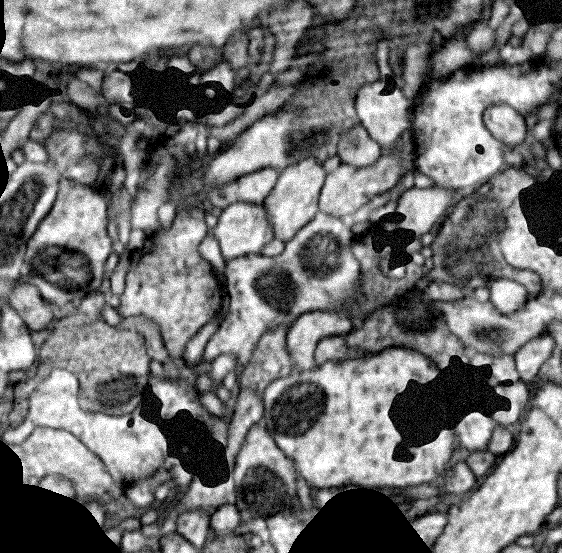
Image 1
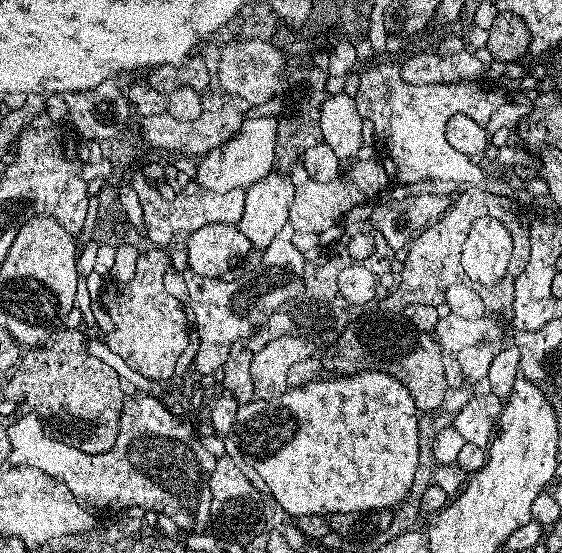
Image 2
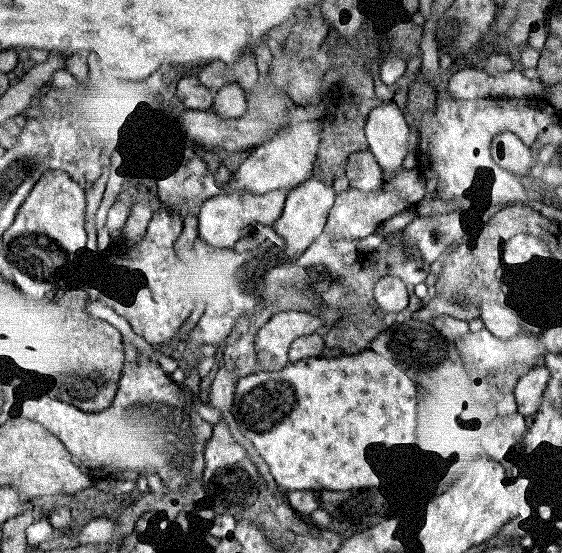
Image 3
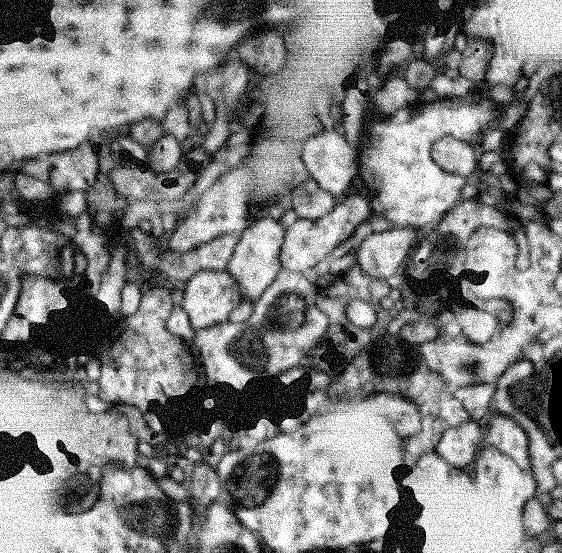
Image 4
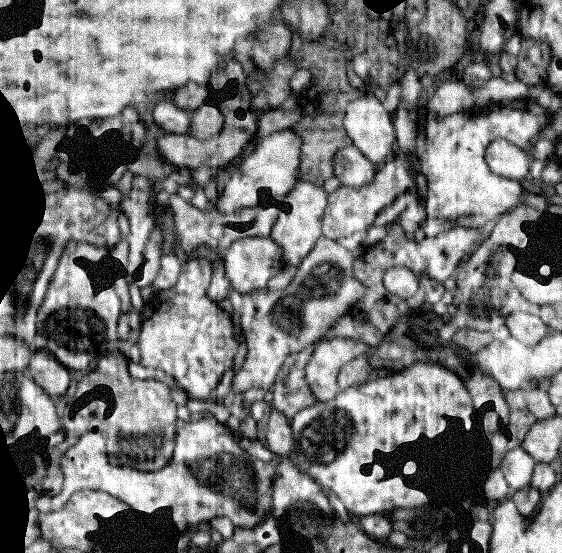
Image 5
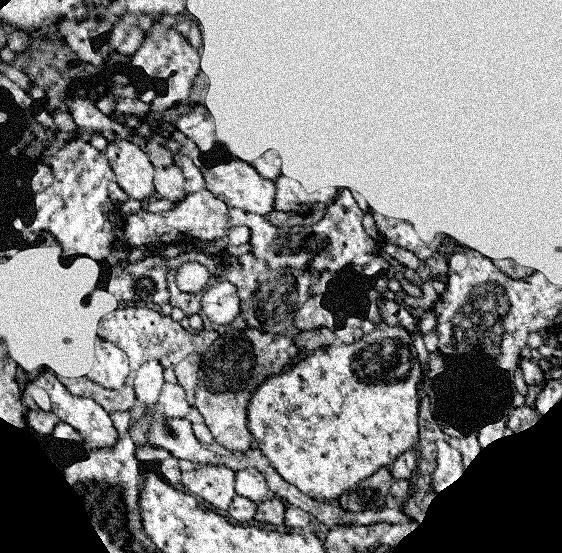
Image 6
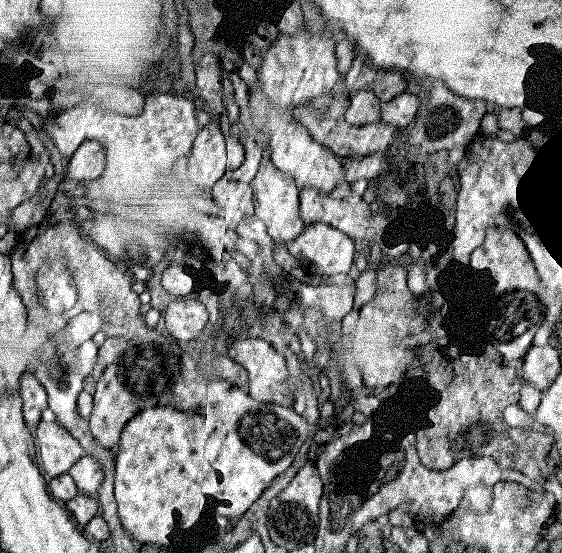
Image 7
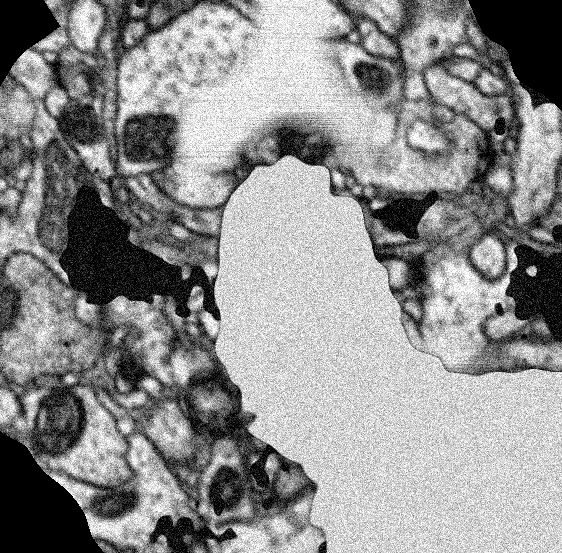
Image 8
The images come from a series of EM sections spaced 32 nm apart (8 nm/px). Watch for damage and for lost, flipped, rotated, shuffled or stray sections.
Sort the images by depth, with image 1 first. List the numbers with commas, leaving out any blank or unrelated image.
1, 4, 5, 3, 2, 6, 7, 8

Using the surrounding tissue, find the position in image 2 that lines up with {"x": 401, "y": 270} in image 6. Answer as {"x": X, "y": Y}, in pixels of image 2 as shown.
{"x": 195, "y": 371}

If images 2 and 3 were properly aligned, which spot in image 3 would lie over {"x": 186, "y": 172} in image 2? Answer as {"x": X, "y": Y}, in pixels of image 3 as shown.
{"x": 229, "y": 168}

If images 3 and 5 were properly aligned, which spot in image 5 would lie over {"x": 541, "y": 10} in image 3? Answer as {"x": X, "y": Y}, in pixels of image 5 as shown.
{"x": 510, "y": 12}

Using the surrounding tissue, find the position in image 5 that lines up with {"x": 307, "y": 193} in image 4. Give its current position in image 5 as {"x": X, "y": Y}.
{"x": 348, "y": 162}

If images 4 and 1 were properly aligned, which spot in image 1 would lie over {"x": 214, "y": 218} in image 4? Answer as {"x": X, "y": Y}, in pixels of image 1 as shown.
{"x": 259, "y": 150}

